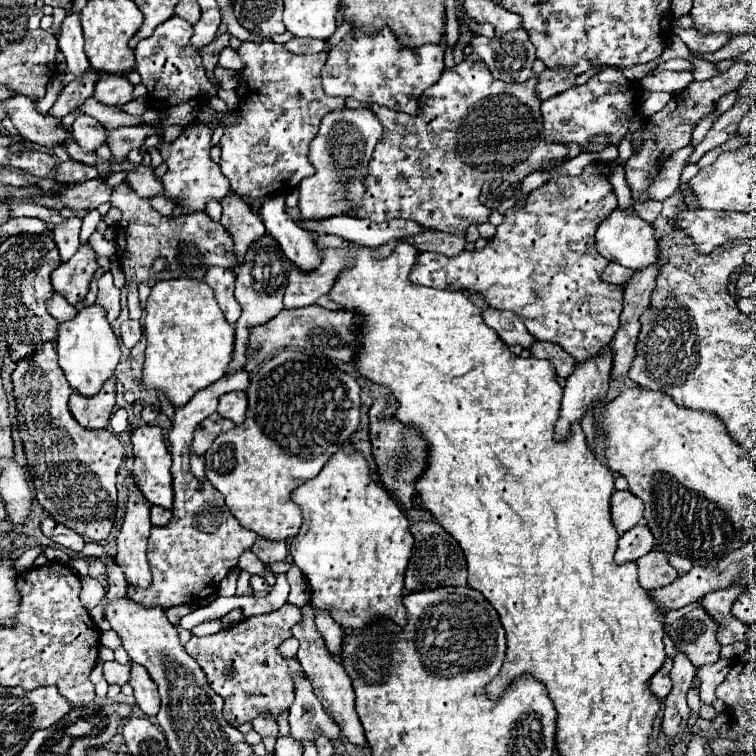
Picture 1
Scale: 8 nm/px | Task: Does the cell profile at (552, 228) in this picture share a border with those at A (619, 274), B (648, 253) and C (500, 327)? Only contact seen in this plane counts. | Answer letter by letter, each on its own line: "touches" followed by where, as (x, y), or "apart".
A: touches (605, 280)
B: touches (595, 238)
C: touches (517, 317)

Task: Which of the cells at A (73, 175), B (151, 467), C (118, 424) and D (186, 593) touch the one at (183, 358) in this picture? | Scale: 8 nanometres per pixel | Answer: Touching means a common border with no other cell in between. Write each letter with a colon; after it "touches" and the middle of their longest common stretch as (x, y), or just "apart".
A: apart
B: apart
C: apart
D: touches (202, 389)

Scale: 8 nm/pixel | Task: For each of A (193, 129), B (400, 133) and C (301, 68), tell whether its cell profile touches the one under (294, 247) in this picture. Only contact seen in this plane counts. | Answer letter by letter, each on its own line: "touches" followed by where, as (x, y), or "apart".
A: apart
B: apart
C: touches (273, 193)

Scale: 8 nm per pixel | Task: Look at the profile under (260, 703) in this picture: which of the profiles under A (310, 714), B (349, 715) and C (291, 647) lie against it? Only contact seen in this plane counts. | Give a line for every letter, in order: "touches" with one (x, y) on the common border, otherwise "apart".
A: touches (295, 689)
B: touches (298, 623)
C: touches (282, 654)

